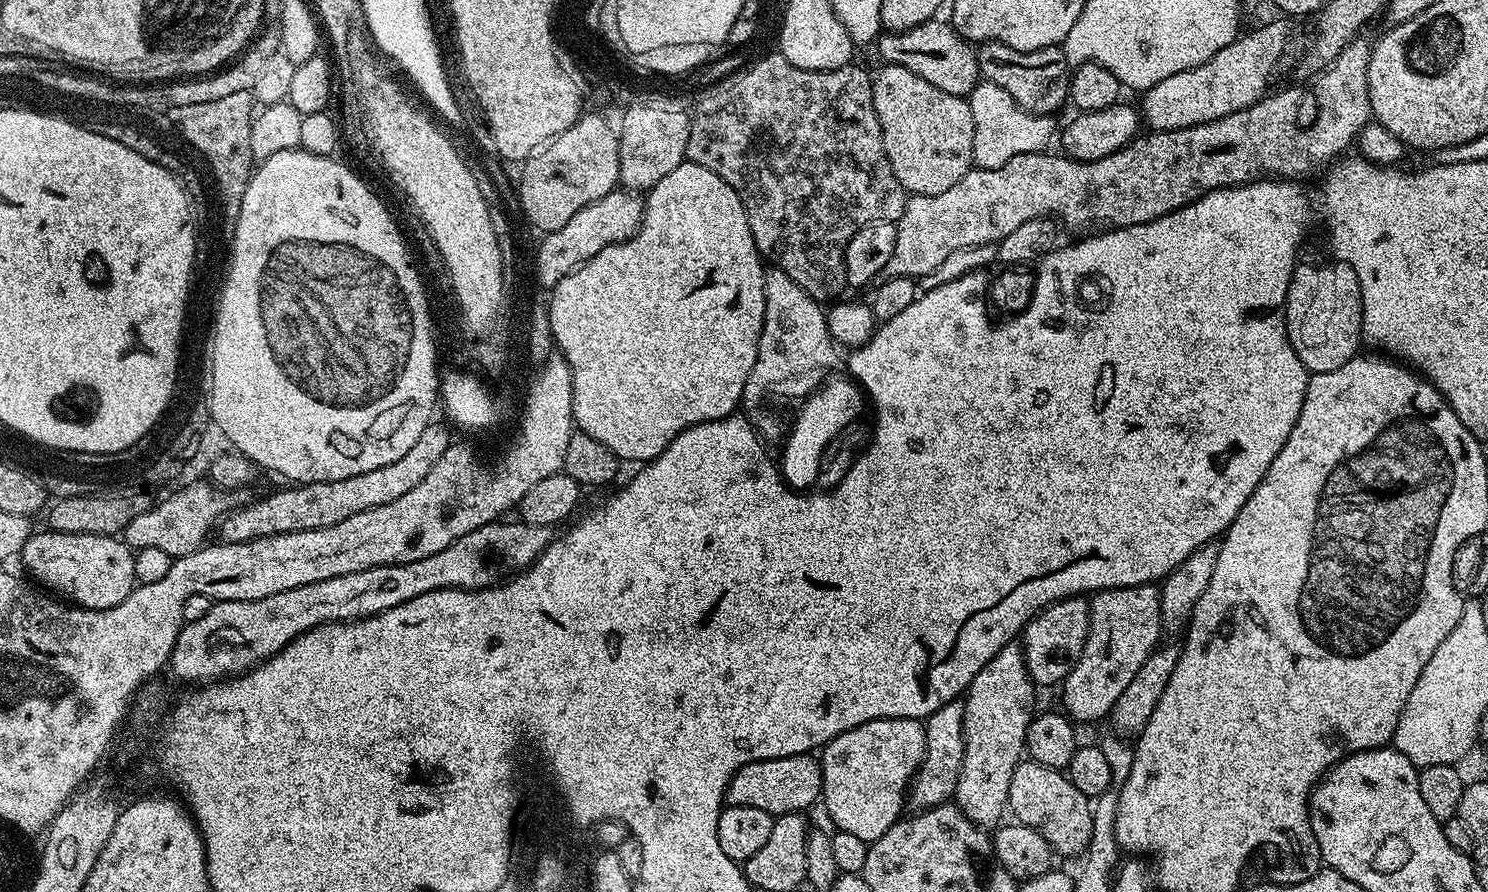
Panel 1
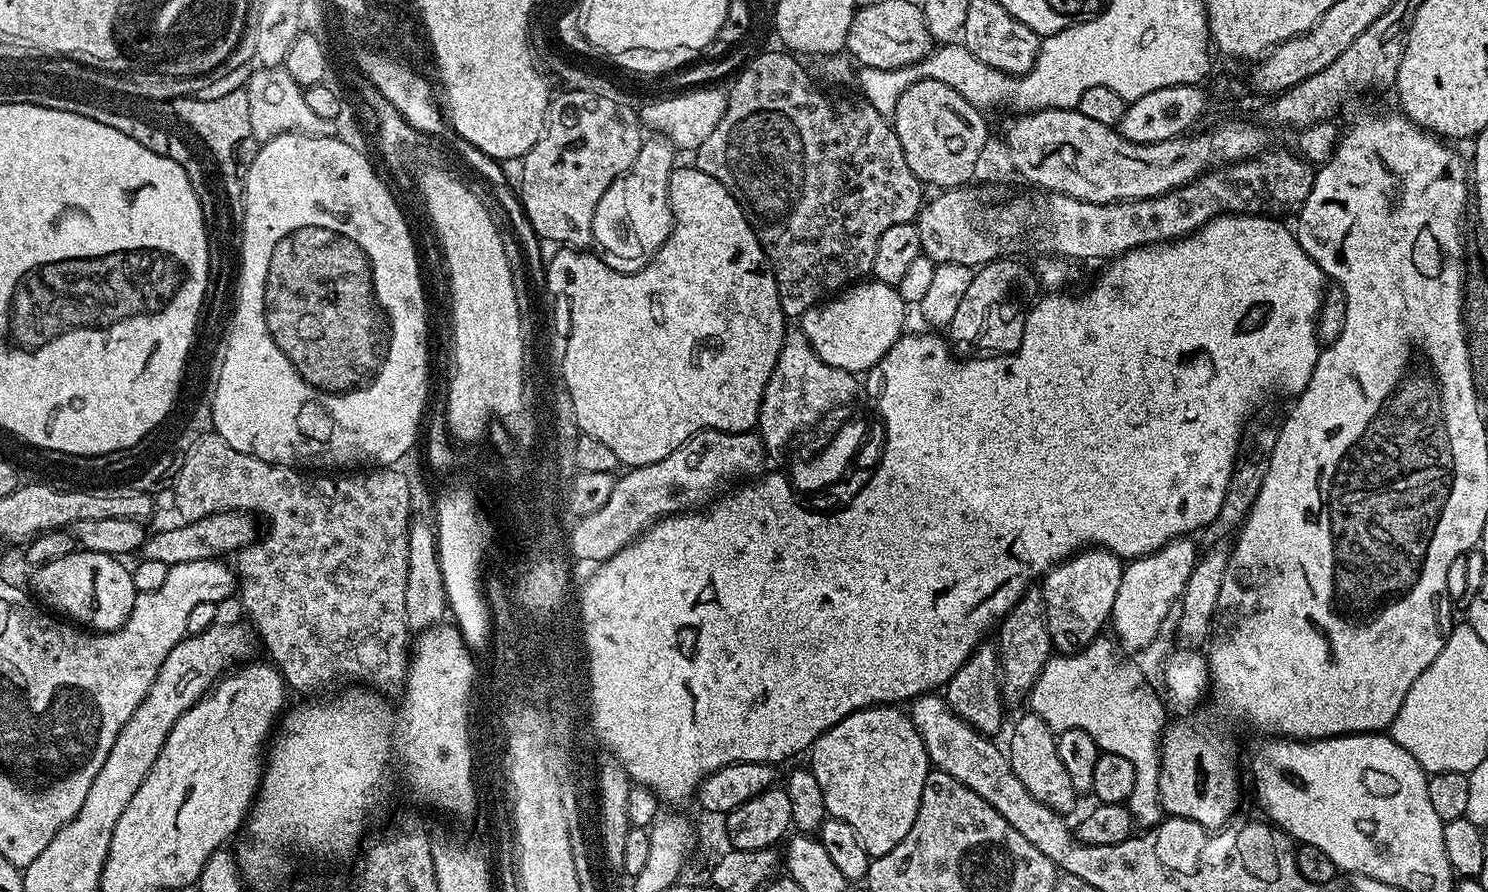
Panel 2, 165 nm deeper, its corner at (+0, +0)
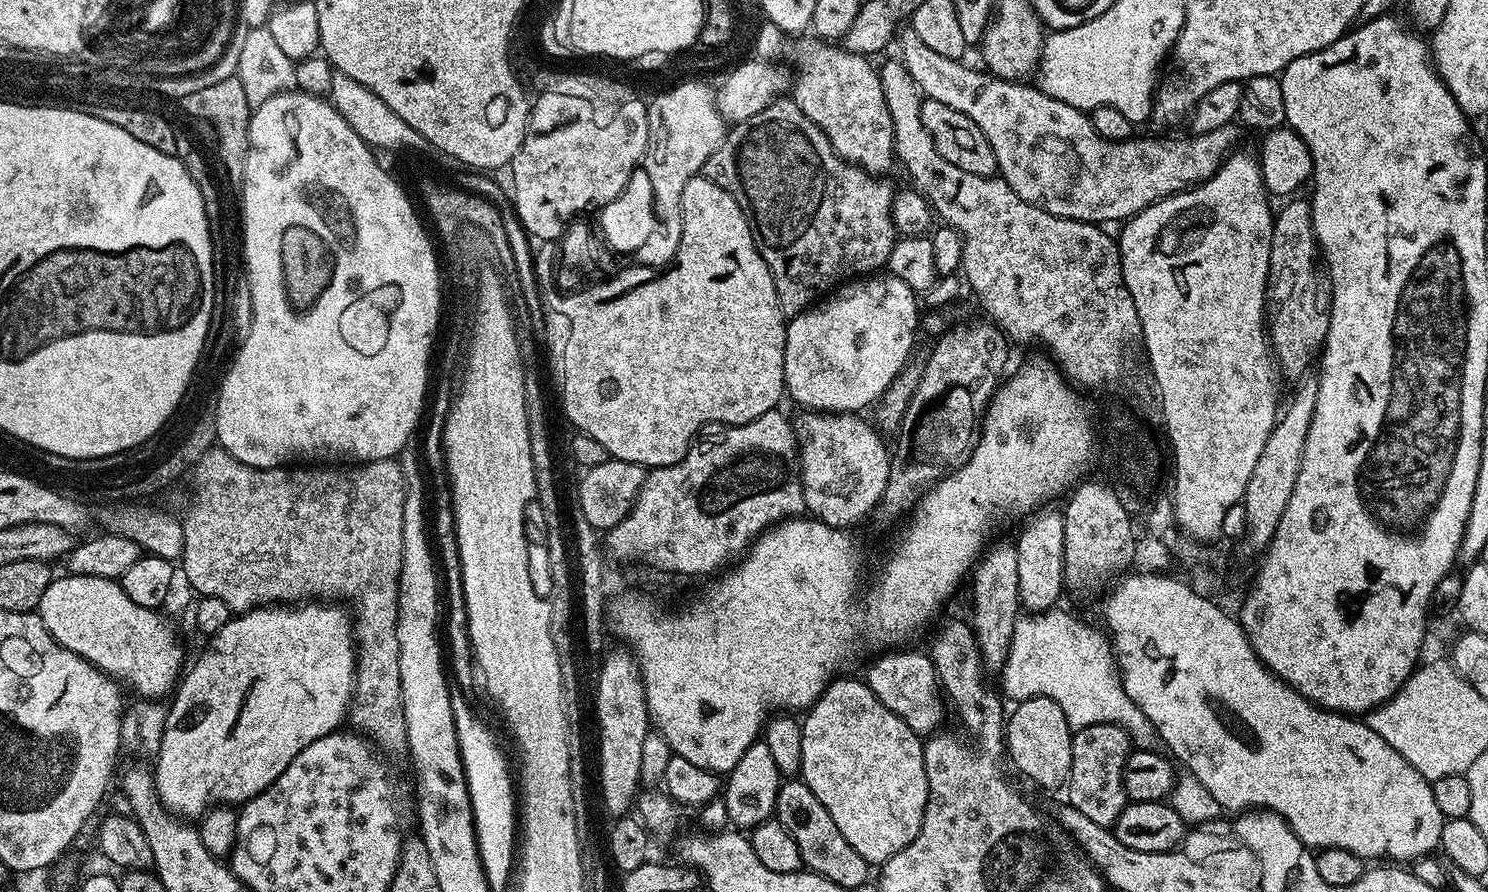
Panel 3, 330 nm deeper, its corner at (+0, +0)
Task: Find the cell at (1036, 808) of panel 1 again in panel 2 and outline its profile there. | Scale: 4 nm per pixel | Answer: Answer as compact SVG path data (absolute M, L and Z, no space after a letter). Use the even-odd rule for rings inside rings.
M1025 714L1012 728L1012 737L1006 743L1006 752L1012 761L1014 774L1022 778L1022 786L1034 799L1050 806L1056 812L1069 814L1076 806L1078 793L1074 782L1070 782L1070 774L1066 774L1066 766L1062 766L1062 758L1058 758L1056 745L1057 733L1037 716Z

